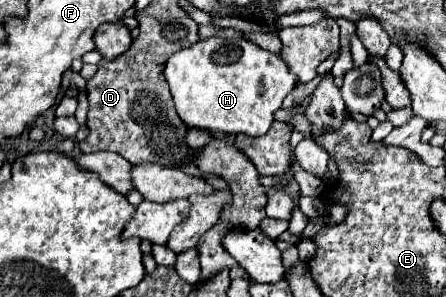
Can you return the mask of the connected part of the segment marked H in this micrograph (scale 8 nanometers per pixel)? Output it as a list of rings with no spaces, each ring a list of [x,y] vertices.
[[[199,39],[195,45],[173,53],[167,59],[163,73],[171,87],[175,109],[187,125],[219,129],[223,133],[247,133],[251,137],[259,137],[269,131],[273,113],[281,107],[285,95],[295,87],[295,75],[287,71],[287,65],[277,53],[263,51],[259,45],[245,39]]]

